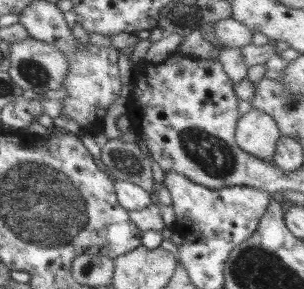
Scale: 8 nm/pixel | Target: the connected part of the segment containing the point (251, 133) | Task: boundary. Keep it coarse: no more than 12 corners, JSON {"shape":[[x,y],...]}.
{"shape":[[257,108],[240,116],[237,145],[273,161],[280,136],[273,117]]}

